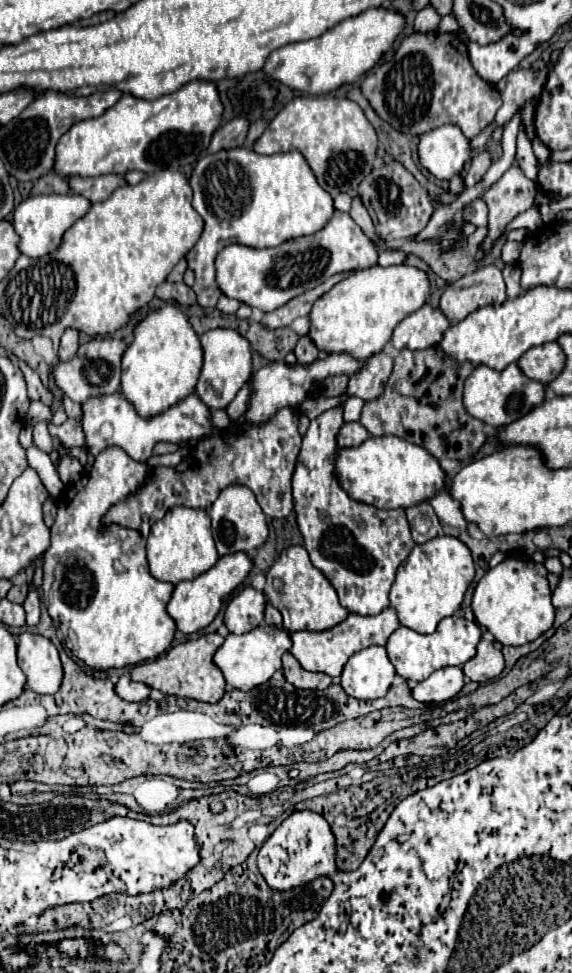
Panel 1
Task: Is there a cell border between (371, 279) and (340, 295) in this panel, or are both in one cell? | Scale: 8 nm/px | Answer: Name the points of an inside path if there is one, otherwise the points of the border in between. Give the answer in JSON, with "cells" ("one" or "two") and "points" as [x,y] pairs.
{"cells":"one","points":[[355,293]]}

